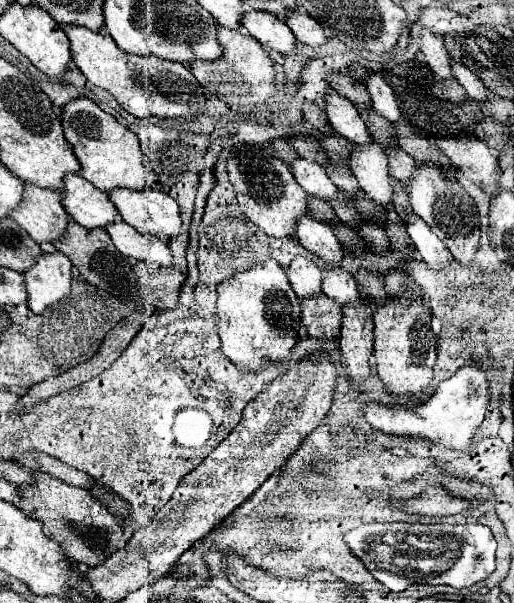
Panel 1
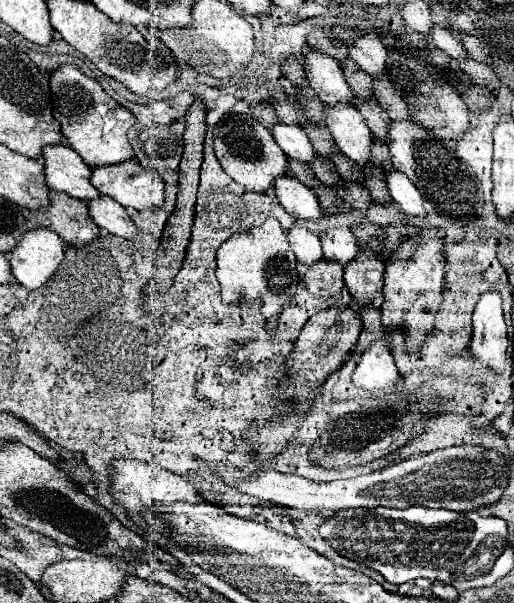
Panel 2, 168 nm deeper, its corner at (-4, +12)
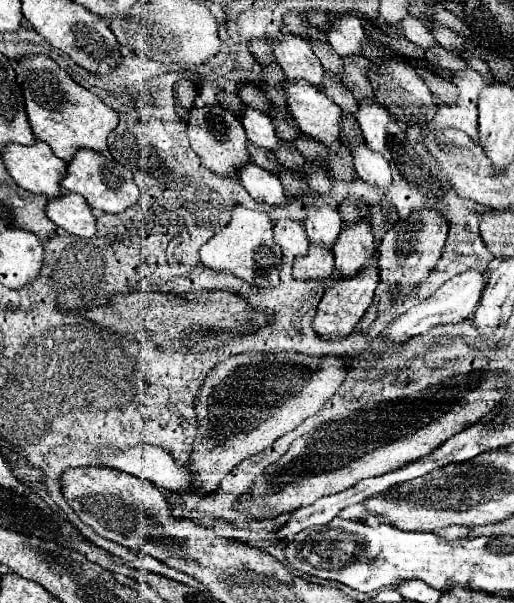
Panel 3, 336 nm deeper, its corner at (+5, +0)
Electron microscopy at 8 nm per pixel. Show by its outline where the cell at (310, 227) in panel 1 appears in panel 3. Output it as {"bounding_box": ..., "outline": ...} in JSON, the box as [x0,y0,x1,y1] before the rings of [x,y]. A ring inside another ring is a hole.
{"bounding_box":[239,164,289,206],"outline":[[[247,164],[239,170],[239,178],[241,178],[241,184],[245,186],[245,190],[255,200],[263,200],[261,204],[287,206],[289,196],[285,194],[285,188],[275,174],[263,170],[255,164]]]}

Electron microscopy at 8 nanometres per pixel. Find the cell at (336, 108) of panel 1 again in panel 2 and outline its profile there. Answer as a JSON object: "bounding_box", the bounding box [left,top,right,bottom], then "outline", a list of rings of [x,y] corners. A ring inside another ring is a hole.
{"bounding_box":[304,50,352,104],"outline":[[[304,50],[304,72],[310,88],[320,96],[324,104],[346,102],[352,104],[352,88],[348,86],[340,64],[318,50]]]}

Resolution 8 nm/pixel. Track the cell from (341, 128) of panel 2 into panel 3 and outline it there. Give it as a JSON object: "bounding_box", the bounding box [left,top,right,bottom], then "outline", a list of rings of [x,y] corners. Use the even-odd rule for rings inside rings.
{"bounding_box":[285,80,341,150],"outline":[[[303,80],[299,84],[285,84],[285,92],[289,110],[301,132],[321,142],[325,148],[337,150],[341,146],[341,108],[331,98],[327,98],[325,92],[311,88],[311,84]]]}

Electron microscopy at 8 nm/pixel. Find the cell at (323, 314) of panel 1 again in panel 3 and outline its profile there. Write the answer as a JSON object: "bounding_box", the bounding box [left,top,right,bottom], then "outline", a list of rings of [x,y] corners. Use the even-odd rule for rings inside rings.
{"bounding_box":[293,246,333,282],"outline":[[[309,246],[307,256],[293,262],[293,276],[301,282],[329,282],[333,272],[333,252]]]}

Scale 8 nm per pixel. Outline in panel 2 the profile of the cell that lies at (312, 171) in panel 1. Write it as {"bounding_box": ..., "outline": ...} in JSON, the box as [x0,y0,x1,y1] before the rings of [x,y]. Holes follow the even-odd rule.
{"bounding_box":[272,122,314,162],"outline":[[[282,122],[274,124],[272,136],[274,136],[276,144],[284,150],[286,156],[290,156],[294,160],[302,160],[302,162],[304,160],[308,162],[314,158],[314,148],[300,126],[290,126],[290,124],[282,124]]]}

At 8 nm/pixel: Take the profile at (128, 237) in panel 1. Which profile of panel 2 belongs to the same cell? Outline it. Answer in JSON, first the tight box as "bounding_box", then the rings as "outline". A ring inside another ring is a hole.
{"bounding_box":[88,196,136,238],"outline":[[[98,196],[96,200],[90,200],[88,214],[98,228],[104,228],[114,236],[132,238],[136,234],[126,210],[108,196]]]}

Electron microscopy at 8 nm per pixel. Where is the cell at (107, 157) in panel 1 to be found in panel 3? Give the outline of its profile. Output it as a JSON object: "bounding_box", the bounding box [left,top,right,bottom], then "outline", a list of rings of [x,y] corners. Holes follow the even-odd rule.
{"bounding_box":[15,56,119,162],"outline":[[[47,56],[21,58],[15,72],[25,94],[27,114],[35,138],[47,142],[57,158],[71,162],[81,148],[91,148],[99,154],[109,152],[107,136],[119,124],[119,116],[115,110],[105,106],[93,92],[73,82],[69,74]]]}

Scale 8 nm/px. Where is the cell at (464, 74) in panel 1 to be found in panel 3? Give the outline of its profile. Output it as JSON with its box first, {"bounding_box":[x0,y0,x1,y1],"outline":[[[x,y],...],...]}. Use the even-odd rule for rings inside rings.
{"bounding_box":[401,16,437,50],"outline":[[[407,16],[407,20],[403,20],[403,24],[401,24],[401,28],[403,28],[403,34],[407,36],[407,40],[411,40],[413,44],[417,44],[417,46],[421,46],[423,50],[431,50],[437,42],[435,42],[435,38],[433,38],[433,34],[431,34],[431,30],[427,30],[417,18],[413,18],[413,16]]]}

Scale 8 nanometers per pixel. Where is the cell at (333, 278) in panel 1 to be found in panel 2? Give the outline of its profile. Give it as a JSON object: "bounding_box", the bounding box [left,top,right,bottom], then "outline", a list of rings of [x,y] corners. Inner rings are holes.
{"bounding_box":[320,226,356,264],"outline":[[[348,226],[340,228],[328,228],[326,234],[320,238],[322,240],[322,250],[328,260],[336,260],[340,264],[348,264],[356,252],[356,238]]]}

